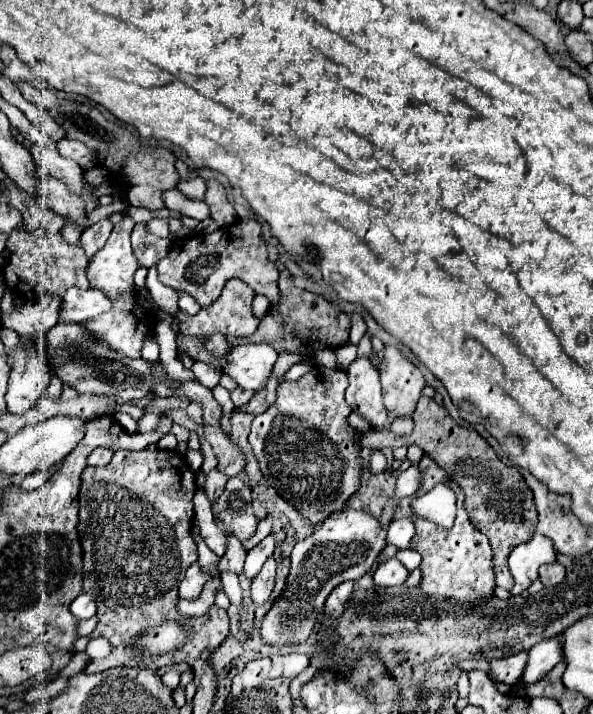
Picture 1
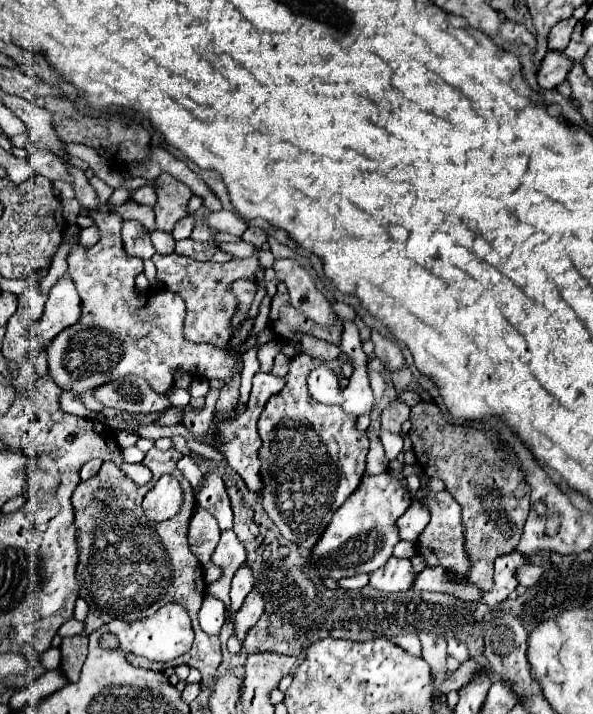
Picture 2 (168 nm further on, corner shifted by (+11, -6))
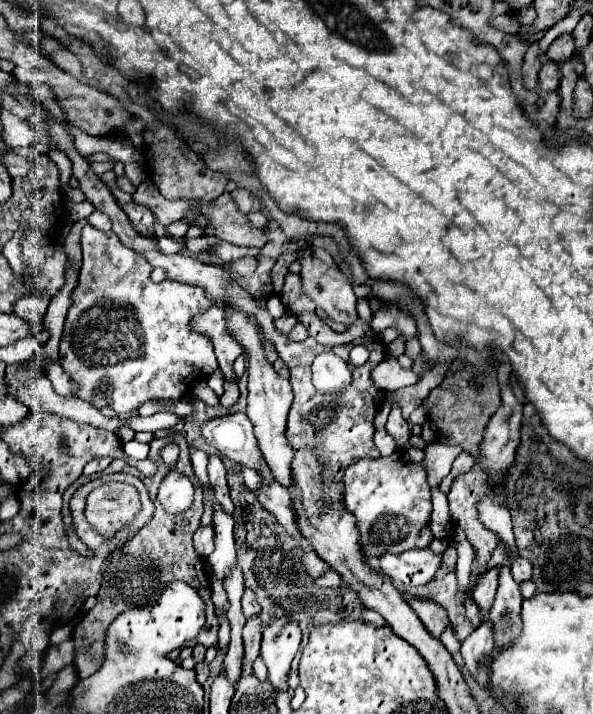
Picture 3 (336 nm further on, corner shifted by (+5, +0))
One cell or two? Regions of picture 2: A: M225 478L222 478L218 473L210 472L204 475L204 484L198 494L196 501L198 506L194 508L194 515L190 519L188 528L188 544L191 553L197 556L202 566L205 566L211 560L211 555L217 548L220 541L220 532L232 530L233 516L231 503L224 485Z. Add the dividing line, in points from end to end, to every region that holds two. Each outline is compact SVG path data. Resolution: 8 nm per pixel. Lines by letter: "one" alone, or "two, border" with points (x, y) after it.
A: two, border (198, 506), (203, 507), (213, 517), (220, 531)

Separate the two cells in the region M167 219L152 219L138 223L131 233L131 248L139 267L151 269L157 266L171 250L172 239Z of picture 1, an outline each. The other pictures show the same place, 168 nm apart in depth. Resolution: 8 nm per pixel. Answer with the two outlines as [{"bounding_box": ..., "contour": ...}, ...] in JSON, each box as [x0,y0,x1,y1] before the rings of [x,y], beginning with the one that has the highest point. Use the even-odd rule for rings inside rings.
[{"bounding_box":[146,219,171,238],"contour":[[[152,219],[146,223],[146,229],[149,231],[149,233],[153,233],[153,235],[161,238],[171,237],[167,219]]]},{"bounding_box":[131,222,172,269],"contour":[[[146,222],[138,223],[131,233],[131,248],[139,267],[151,269],[157,266],[171,250],[172,239],[161,238],[146,229]]]}]

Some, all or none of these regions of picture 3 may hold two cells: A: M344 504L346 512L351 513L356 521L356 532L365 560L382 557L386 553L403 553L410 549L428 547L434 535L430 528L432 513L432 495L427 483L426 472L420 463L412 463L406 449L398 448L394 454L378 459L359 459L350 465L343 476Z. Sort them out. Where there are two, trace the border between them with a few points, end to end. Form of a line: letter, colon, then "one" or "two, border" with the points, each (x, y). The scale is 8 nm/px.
A: one

